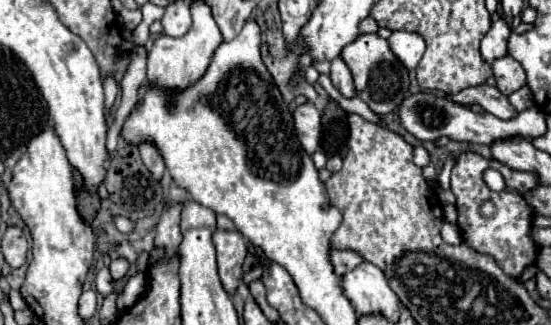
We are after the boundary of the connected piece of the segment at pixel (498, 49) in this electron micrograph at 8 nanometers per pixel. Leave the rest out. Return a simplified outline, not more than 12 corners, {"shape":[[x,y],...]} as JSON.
{"shape":[[502,18],[492,22],[482,38],[486,62],[508,54],[510,26]]}

